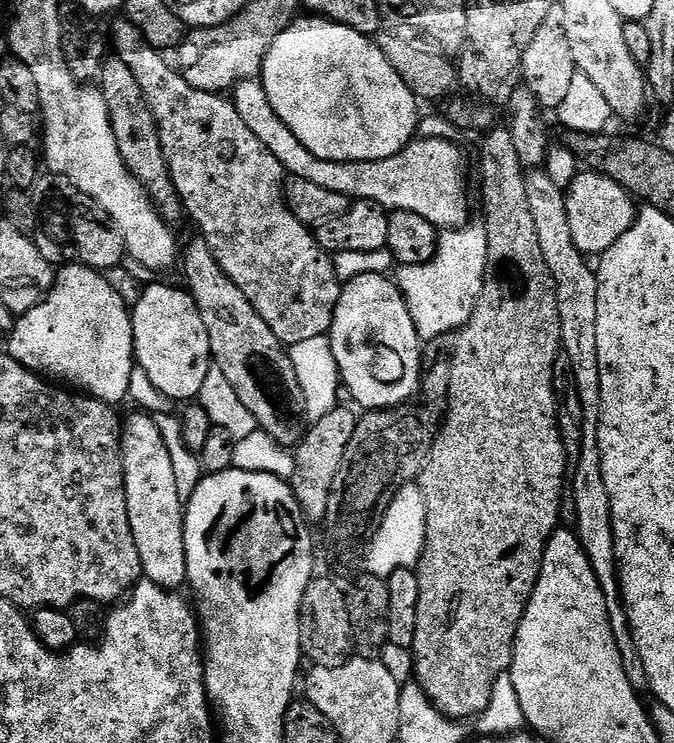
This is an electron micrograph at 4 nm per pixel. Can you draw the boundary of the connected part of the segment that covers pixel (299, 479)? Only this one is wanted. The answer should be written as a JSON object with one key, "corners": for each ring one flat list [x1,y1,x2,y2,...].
{"corners":[[337,406,321,419,312,422,294,449,296,465,290,481,292,493,298,498,298,506,302,506,304,517,310,522,322,522,326,518,326,506,330,506,330,490,342,466,346,446,350,446,350,438,354,438,357,419,357,413]]}

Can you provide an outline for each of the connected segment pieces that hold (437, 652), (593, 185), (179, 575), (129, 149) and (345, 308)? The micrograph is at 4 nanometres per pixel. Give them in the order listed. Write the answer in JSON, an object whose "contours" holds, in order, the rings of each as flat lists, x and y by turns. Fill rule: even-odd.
{"contours":[[[496,126,487,133,488,136,480,144,480,196,484,199,483,226,485,228,486,238,489,242,488,264,485,266,484,291,477,298,473,313,470,314,469,320,459,329,458,335,455,337,456,349,452,352,452,369,450,370,450,394,448,395,448,403,446,405,446,415,442,421,442,427,439,434,436,436,434,446,430,450,428,460,424,464,424,469,420,471,420,479,418,481,422,494,426,498,426,542,424,549,420,555,420,561,416,563,414,569,418,578,418,631,414,633,414,642,412,643,412,659,414,661,414,676,421,688,428,694,429,700,435,704,436,709,447,716,449,720,457,722,468,722,473,718,479,717,481,712,486,710,486,706,492,697,492,691,496,685,496,680,499,676,505,675,512,666,512,647,516,641,518,634,518,626,522,622,522,614,526,610,526,606,530,602,530,594,534,594,534,586,538,582,538,574,542,570,542,558,546,554,546,546,550,542,550,538,555,534,556,529,561,527,560,509,562,507,562,497,566,492,566,481,570,476,570,461,566,450,564,449,564,439,560,433,558,426,558,418,556,417,556,395,552,389,552,371,554,370,554,362,557,356,561,355,562,345,562,322,558,318,558,298,556,297,556,287,554,286,554,278,550,274,550,266,546,266,546,258,542,258,542,246,538,242,538,229,534,227,534,217,530,215,530,202,526,198,526,169,522,166,522,158,518,158,518,150,514,147,514,138,512,137,511,127]],[[599,170,577,171,566,189,566,195,566,210,570,218,570,234,574,234,574,246,578,246,578,250,589,258,599,258,603,252,610,250,610,246,614,246,614,242,618,242,618,238,622,238,622,234,626,234,626,230,630,230,630,226,636,221,637,201,621,184,614,182]],[[136,414,122,424,120,451,124,454,124,485,126,486,126,510,130,514,130,530,134,534,134,546,138,546,138,558,142,562,143,579,169,590,183,589,188,583,186,550,184,549,185,501,180,499,174,483,174,465,170,462,170,450,162,442,162,434,155,419,148,414]],[[119,58,105,59,98,87,104,94,110,126,114,130,122,162,126,162,132,175,141,182,165,179,166,165,164,151,160,145,160,131,156,128,148,103,144,101,142,90,138,90,138,82,134,82,134,74,130,74,130,66,126,66,126,62,122,62]],[[362,274,358,278,347,281,341,287,338,306,334,310,334,322,330,339,334,358,337,359,338,370,343,387,358,403,361,409,399,408,413,399,415,392,422,388,420,357,422,341,416,332,414,318,410,318,410,310,395,283,388,281,387,275]]]}

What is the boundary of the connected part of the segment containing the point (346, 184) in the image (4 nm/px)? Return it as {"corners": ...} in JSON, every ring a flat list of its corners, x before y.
{"corners":[[263,79,242,80,236,85,230,99,238,110,238,115,251,132,258,137,258,142,278,158,288,176,306,178,306,182,315,182,334,190,336,194,346,194,349,201,369,200,378,202,389,212,410,210,410,214,419,214,434,227,447,230,463,228,469,223,468,188,464,185,464,156,460,148,439,135,427,138,414,138,394,158,382,158,374,162,330,162,310,154,302,142,274,114,270,98,264,89]]}

